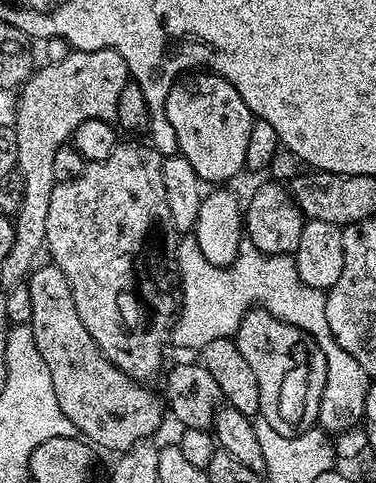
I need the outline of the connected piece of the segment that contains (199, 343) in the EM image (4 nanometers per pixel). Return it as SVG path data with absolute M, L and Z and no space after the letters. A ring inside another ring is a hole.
M186 239L186 241L182 240L177 247L177 267L181 270L181 308L177 324L173 327L172 344L174 346L199 351L215 339L233 337L245 312L254 307L263 308L280 321L299 327L318 343L330 340L327 311L325 310L325 293L315 287L307 287L307 283L299 279L299 271L295 267L292 256L271 255L266 257L252 245L245 243L242 244L237 258L230 265L222 267L211 264L208 259L197 252L194 242Z

